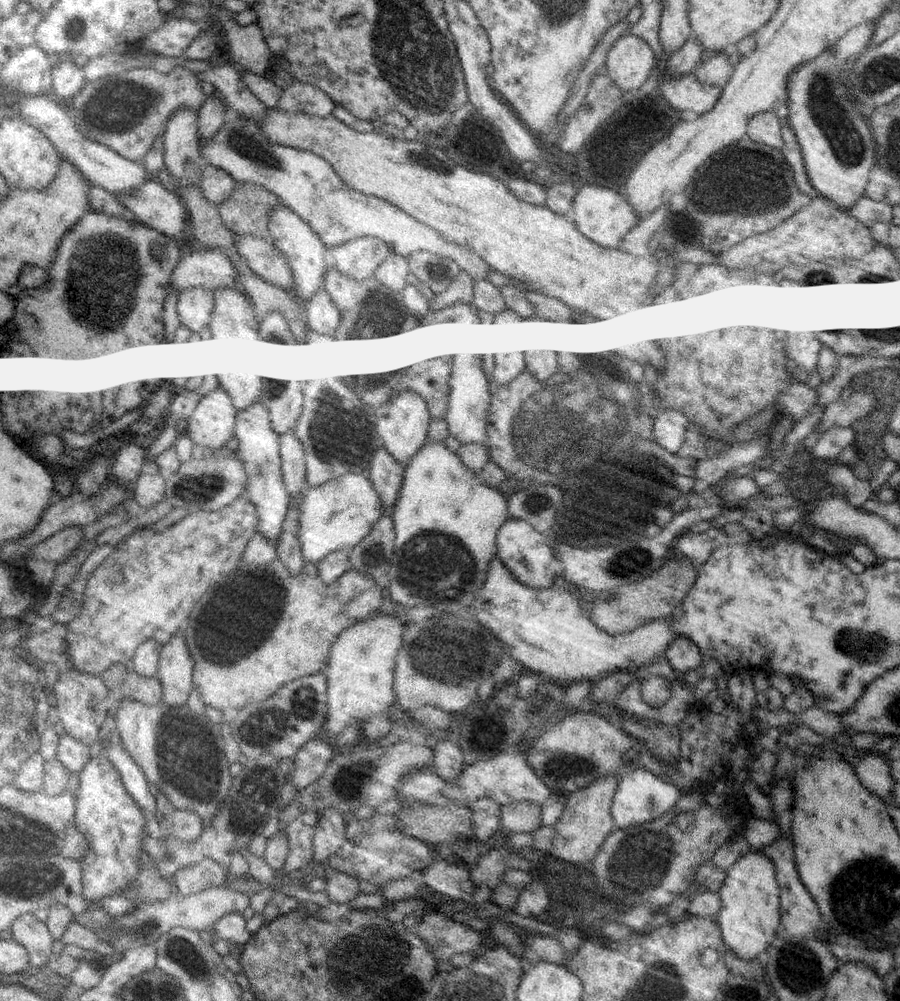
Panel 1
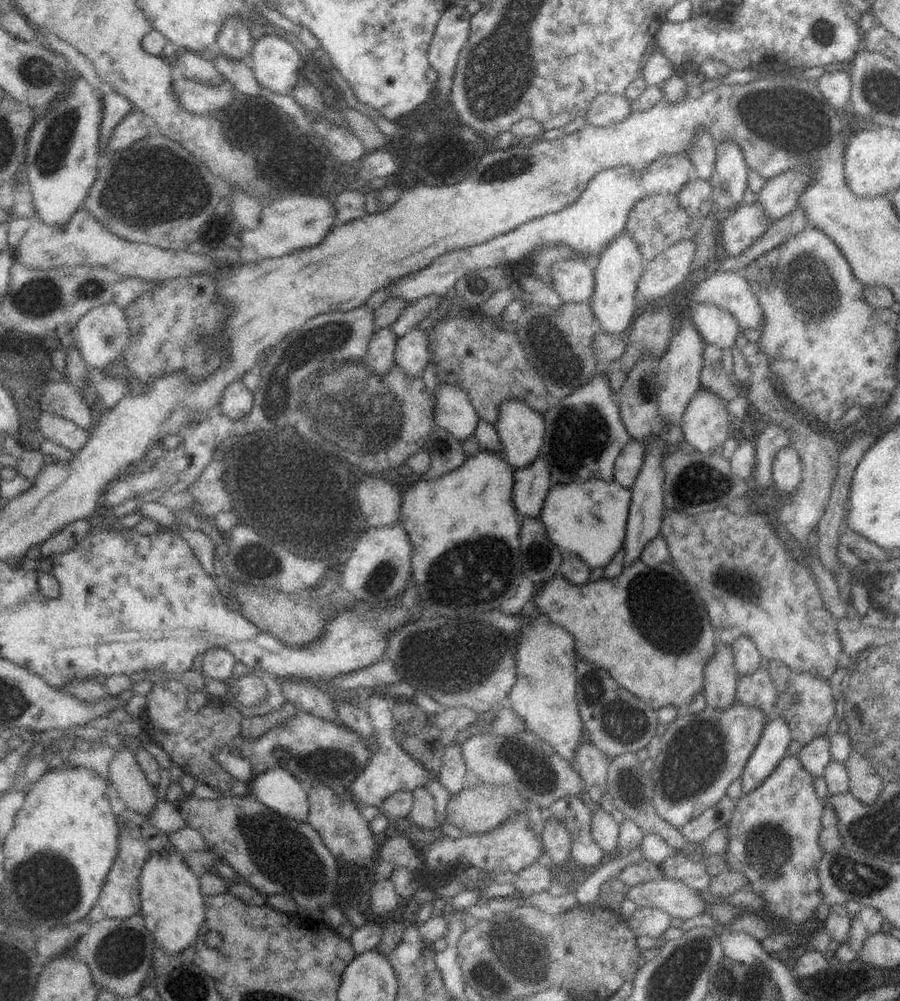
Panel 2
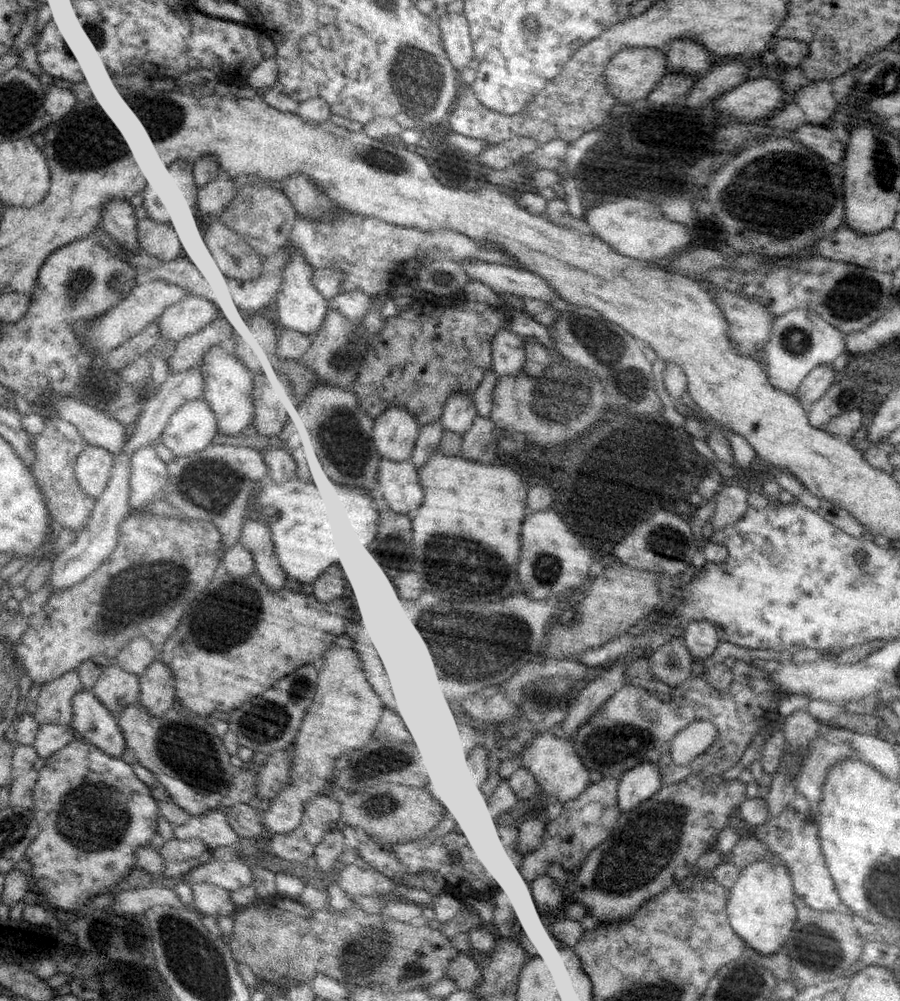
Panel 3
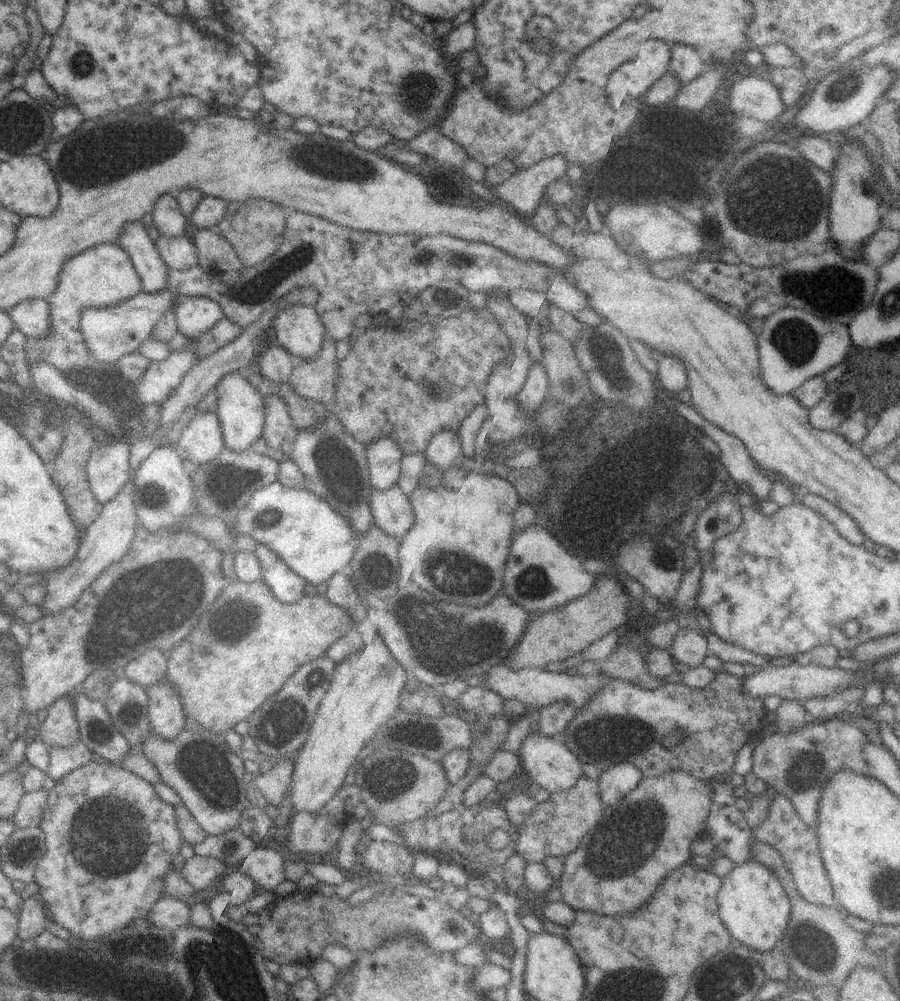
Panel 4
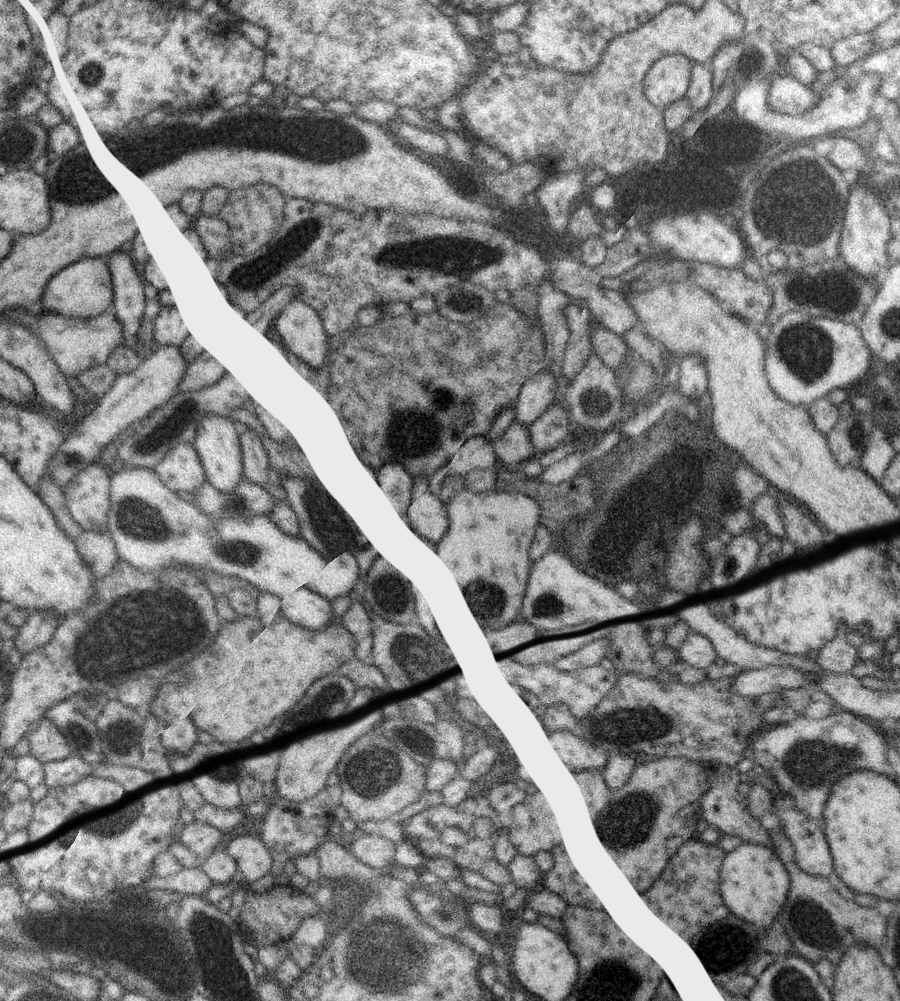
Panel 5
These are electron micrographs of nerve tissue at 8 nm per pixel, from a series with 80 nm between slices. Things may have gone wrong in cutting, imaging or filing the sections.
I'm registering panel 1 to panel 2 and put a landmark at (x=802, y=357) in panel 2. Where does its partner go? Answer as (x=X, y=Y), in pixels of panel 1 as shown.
(x=117, y=334)

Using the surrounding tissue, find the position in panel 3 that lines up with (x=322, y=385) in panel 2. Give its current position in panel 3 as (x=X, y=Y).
(x=593, y=373)

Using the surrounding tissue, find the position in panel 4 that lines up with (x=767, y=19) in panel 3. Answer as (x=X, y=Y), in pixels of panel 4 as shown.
(x=748, y=17)

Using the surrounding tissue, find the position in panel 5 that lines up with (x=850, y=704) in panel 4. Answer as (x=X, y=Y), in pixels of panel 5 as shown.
(x=857, y=703)

